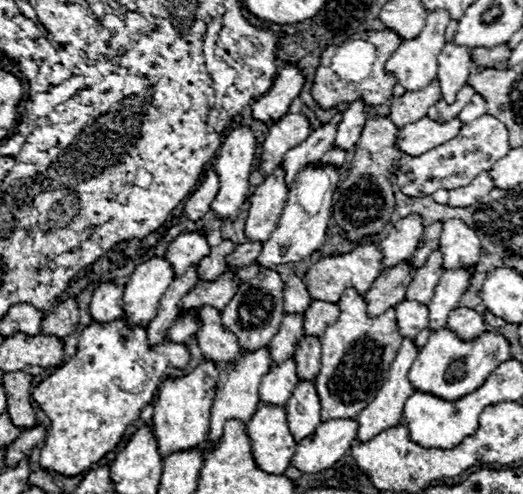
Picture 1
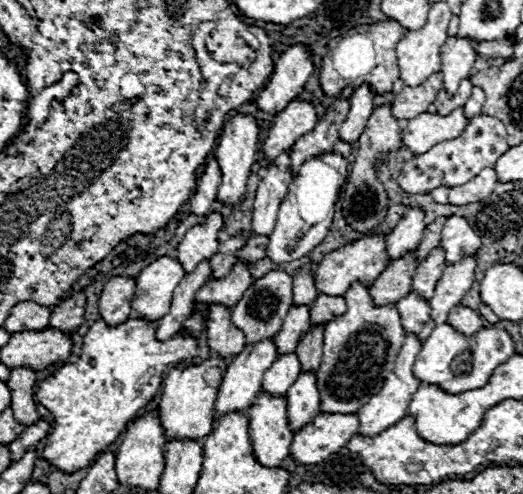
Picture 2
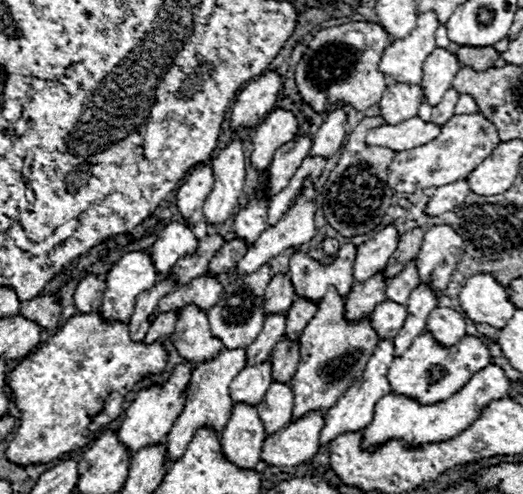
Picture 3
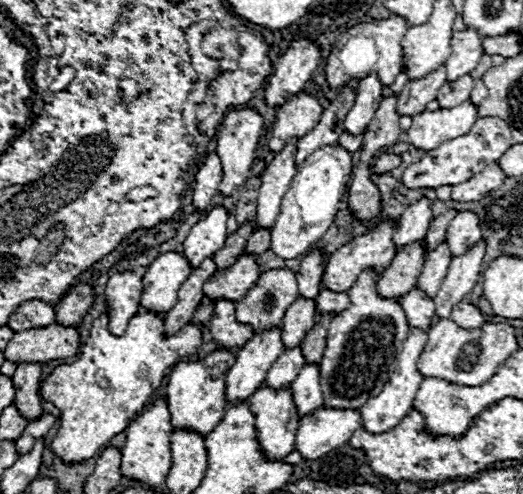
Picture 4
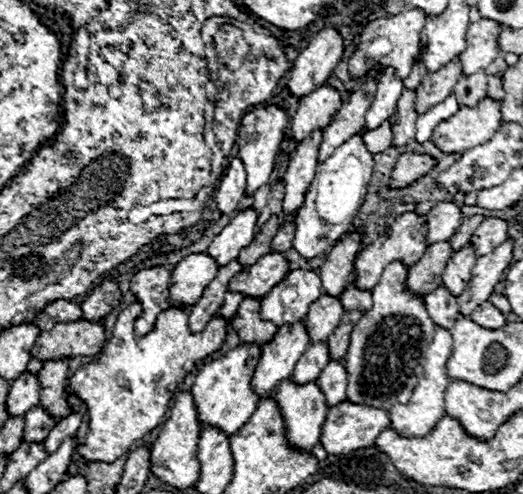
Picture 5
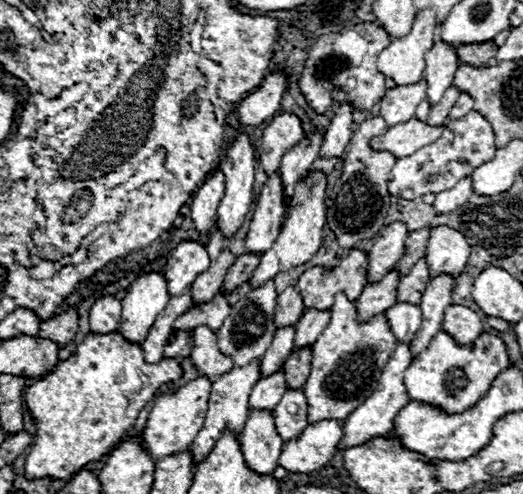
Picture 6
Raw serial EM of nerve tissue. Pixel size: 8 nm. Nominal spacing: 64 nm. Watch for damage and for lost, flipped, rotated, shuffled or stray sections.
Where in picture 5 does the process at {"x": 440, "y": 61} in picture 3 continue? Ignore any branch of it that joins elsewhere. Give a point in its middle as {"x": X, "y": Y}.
{"x": 482, "y": 38}

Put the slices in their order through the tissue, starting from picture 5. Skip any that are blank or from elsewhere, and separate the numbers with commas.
5, 4, 2, 1, 6, 3

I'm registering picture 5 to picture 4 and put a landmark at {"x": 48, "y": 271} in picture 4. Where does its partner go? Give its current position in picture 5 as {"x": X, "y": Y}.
{"x": 70, "y": 273}

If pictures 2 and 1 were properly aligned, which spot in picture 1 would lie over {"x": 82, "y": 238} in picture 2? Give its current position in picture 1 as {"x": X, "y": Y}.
{"x": 79, "y": 232}

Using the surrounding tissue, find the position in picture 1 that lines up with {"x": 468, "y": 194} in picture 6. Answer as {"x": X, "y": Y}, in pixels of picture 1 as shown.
{"x": 480, "y": 194}

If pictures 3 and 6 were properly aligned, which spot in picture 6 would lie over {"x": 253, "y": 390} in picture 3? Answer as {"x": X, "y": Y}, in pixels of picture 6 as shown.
{"x": 264, "y": 405}

